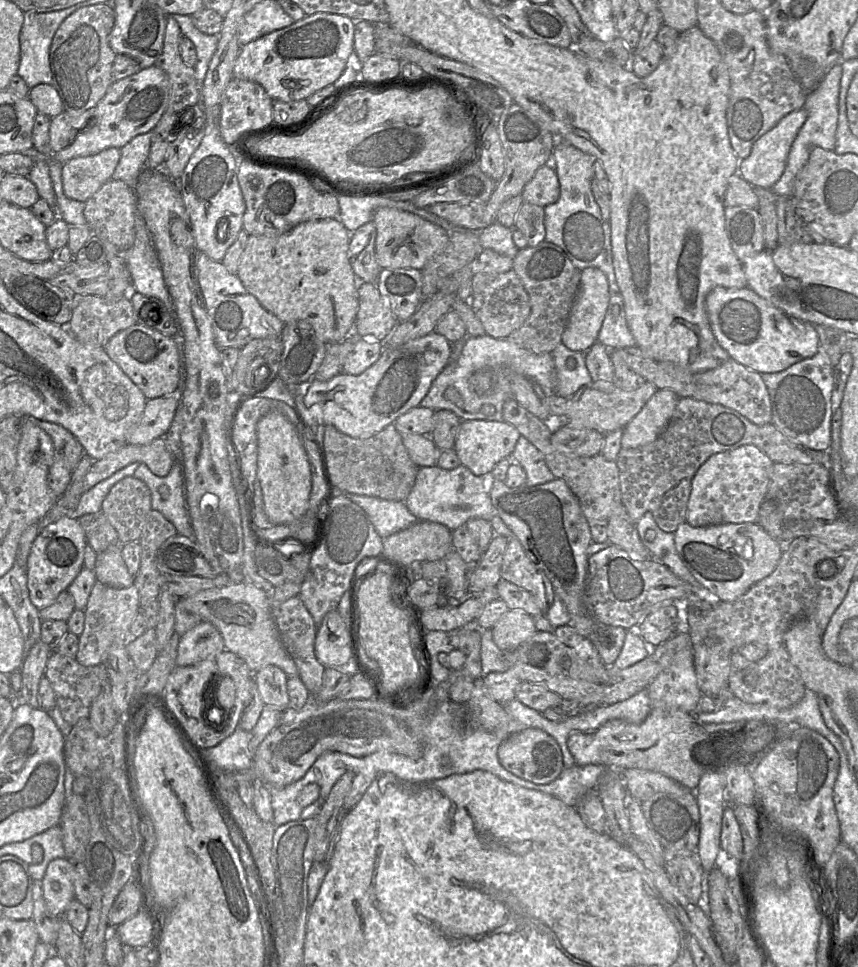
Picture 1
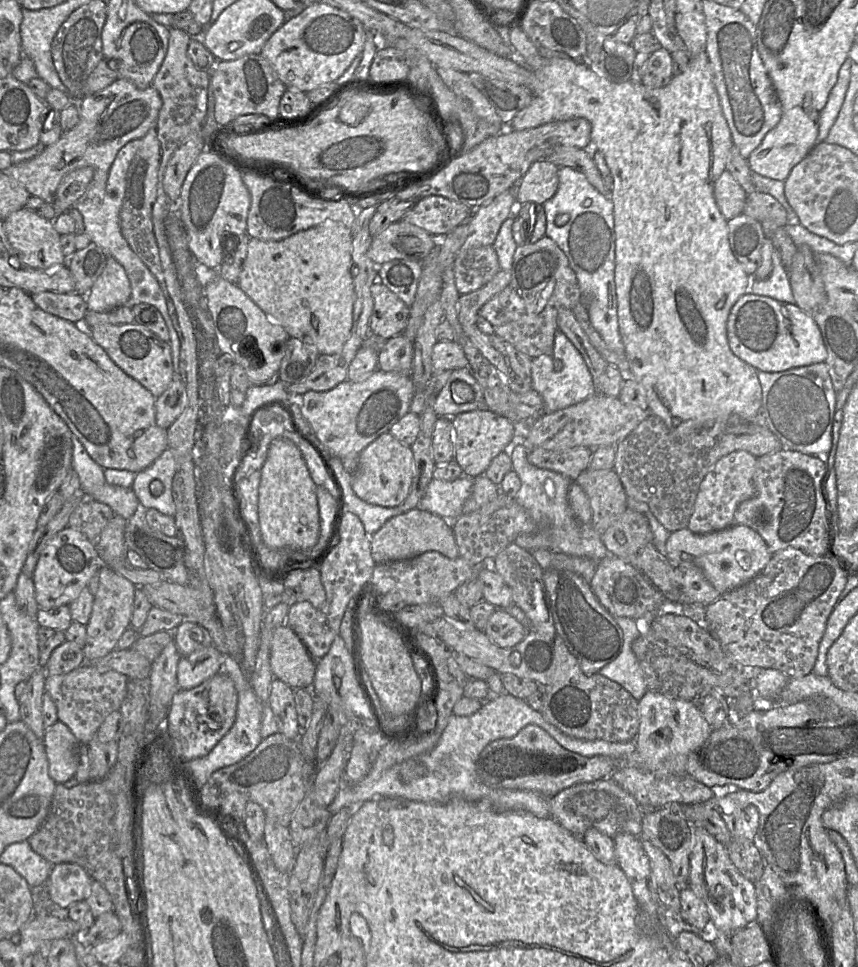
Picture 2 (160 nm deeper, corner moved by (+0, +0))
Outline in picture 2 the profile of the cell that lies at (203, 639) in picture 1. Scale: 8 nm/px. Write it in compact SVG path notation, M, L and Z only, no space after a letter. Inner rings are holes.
M214 645L181 656L177 666L177 684L180 690L199 686L219 672L221 653Z

